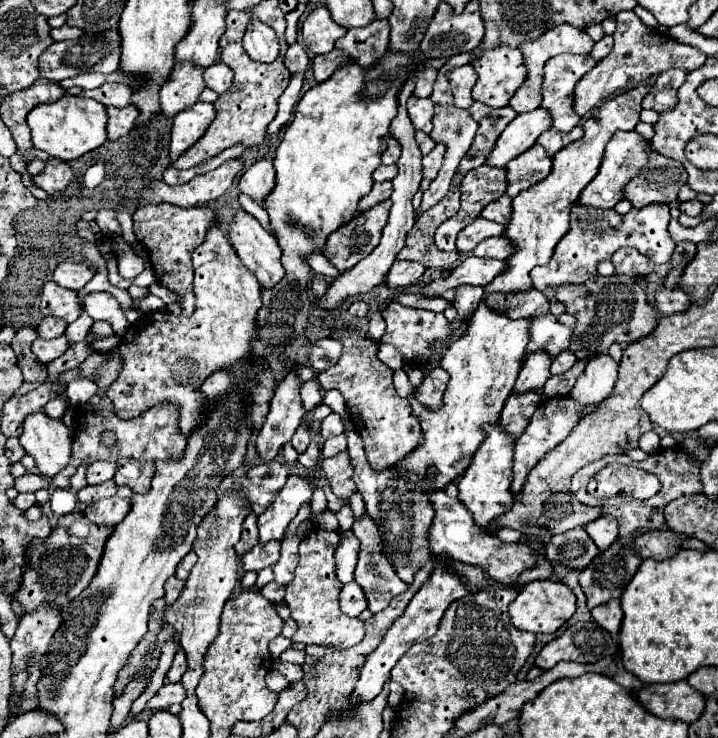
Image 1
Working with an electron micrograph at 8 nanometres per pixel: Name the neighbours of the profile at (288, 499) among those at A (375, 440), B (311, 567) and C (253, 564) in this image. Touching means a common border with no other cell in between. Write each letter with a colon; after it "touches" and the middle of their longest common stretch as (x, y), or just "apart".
A: apart
B: apart
C: touches (271, 540)

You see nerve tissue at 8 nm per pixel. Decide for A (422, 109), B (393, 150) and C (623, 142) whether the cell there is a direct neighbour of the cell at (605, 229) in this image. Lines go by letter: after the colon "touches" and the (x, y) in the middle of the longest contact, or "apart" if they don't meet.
A: apart
B: apart
C: touches (594, 206)

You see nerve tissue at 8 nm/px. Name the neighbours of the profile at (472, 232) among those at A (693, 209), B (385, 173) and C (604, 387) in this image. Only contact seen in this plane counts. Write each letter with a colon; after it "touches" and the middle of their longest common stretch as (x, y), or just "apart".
A: apart
B: apart
C: apart

